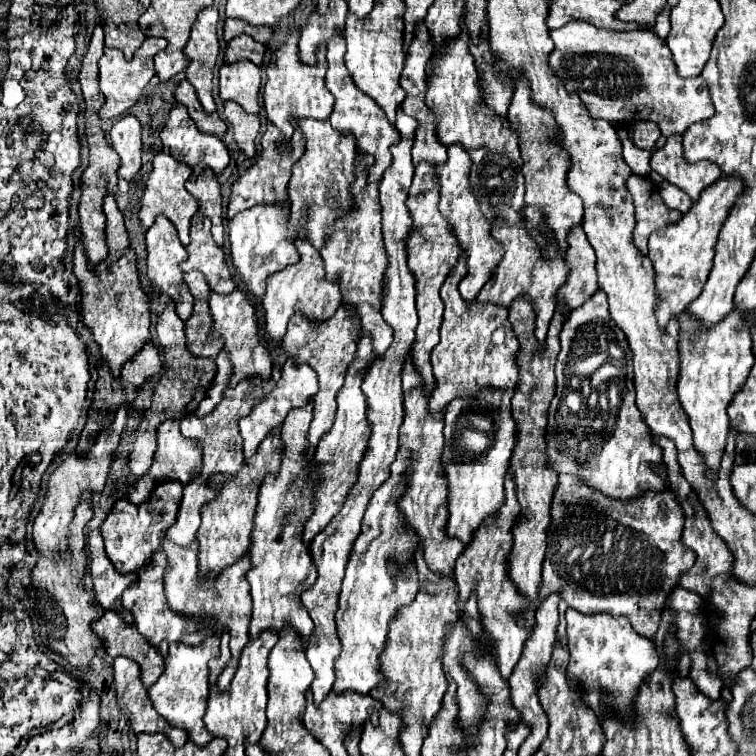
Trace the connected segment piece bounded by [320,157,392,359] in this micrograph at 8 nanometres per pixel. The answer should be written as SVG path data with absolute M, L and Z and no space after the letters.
M356 157L356 181L352 185L352 195L358 203L356 211L354 215L346 215L344 219L338 219L338 223L334 223L332 233L328 235L328 243L320 251L320 255L324 259L326 279L330 279L330 283L338 281L338 287L342 293L342 305L346 305L352 315L358 315L358 323L360 323L358 337L362 335L372 337L374 359L378 359L382 351L390 347L392 331L380 313L382 277L384 277L388 257L382 243L382 215L380 215L380 203L378 203L378 183L366 181L368 165L372 163L366 163L366 159Z

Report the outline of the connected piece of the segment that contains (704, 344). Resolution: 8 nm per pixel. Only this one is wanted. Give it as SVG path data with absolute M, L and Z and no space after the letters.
M736 309L708 331L700 329L694 319L682 313L678 349L680 349L680 375L676 383L676 393L682 403L682 409L690 419L694 447L706 461L706 477L710 481L716 481L720 459L726 449L726 437L730 433L726 407L730 405L734 395L742 389L742 383L746 383L746 377L754 365L752 337L748 327L742 323L740 311Z

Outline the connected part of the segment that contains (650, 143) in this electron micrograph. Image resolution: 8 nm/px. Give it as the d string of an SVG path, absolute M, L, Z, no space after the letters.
M638 121L632 125L634 129L634 145L638 149L644 149L644 151L650 151L650 153L656 153L656 141L660 137L660 131L656 127L656 123L652 121Z

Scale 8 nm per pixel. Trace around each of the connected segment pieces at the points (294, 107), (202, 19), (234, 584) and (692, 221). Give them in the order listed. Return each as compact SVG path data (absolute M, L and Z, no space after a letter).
M294 29L290 37L286 39L286 43L274 53L266 71L268 81L264 85L264 109L268 113L268 121L276 125L284 135L284 141L278 143L278 147L282 149L282 155L290 155L290 139L294 135L294 123L302 119L310 119L310 117L326 121L334 107L334 97L330 95L330 91L326 91L326 77L324 77L326 75L326 45L322 43L322 47L318 47L316 67L308 67L300 63L298 59L298 39L300 39L300 33Z
M208 7L198 15L198 21L192 27L192 35L184 53L190 57L190 65L186 67L186 79L194 85L198 101L202 103L206 113L216 111L216 103L212 97L212 79L214 65L220 53L218 41L218 9Z
M164 539L162 549L166 551L166 555L170 559L170 569L166 571L166 577L164 577L164 591L168 597L170 609L206 625L208 629L212 629L212 633L216 637L220 637L222 633L230 635L232 659L226 665L226 669L222 669L222 673L216 677L216 689L228 691L230 681L236 673L240 653L242 653L244 645L248 643L248 625L250 625L250 617L252 617L252 601L250 601L250 587L246 585L244 575L250 569L250 559L242 557L238 563L230 565L216 581L206 581L200 585L198 577L196 577L198 575L198 565L196 565L198 543L196 541L190 547L178 547L170 539Z
M724 175L706 187L706 191L702 191L700 199L690 207L688 213L684 213L678 223L650 235L648 257L656 271L656 291L660 299L656 317L660 327L666 327L672 315L686 311L686 307L702 293L704 283L712 271L718 231L722 229L726 215L730 215L730 207L734 207L738 201L738 195L742 195L742 179L738 179L738 175Z

